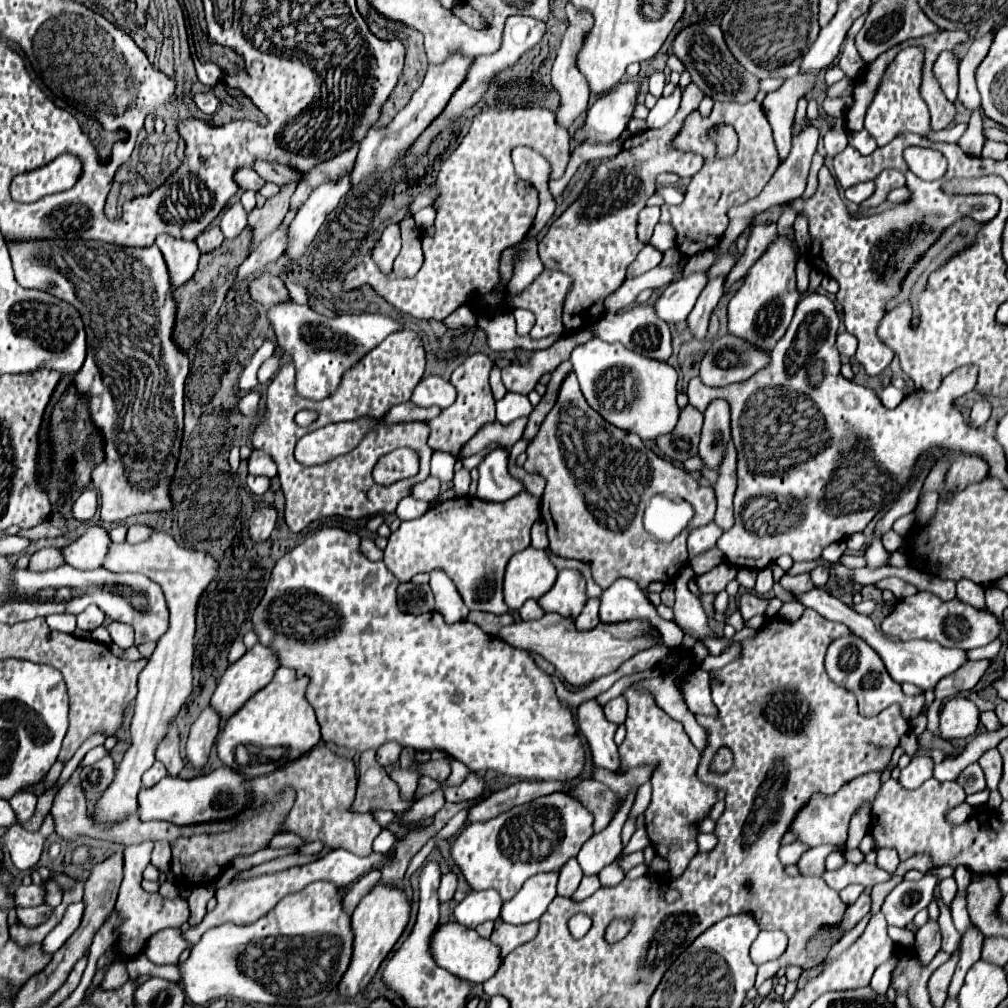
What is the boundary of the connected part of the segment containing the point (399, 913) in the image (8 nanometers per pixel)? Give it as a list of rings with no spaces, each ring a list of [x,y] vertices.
[[[378,882],[370,888],[370,892],[360,900],[352,914],[352,932],[354,932],[354,952],[348,972],[344,974],[338,990],[342,996],[356,996],[360,990],[368,986],[374,978],[382,960],[390,954],[400,934],[404,932],[410,920],[410,902],[404,888],[386,888],[386,884]]]

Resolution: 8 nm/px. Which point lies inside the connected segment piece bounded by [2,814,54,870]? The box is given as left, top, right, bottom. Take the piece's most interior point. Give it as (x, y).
(25, 848)

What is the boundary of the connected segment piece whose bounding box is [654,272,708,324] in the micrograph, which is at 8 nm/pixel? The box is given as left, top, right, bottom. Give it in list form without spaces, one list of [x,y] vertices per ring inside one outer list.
[[[696,272],[690,276],[682,276],[670,286],[666,286],[654,304],[658,316],[668,324],[684,322],[692,312],[696,298],[704,290],[706,282],[708,282],[706,272]]]

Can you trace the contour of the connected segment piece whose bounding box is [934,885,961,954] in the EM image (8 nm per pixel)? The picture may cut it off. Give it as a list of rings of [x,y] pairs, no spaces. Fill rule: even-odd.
[[[939,885],[934,890],[934,896],[937,898],[937,904],[940,909],[938,924],[942,934],[941,949],[952,954],[959,945],[961,934],[956,930],[949,908],[943,903],[940,896]]]

